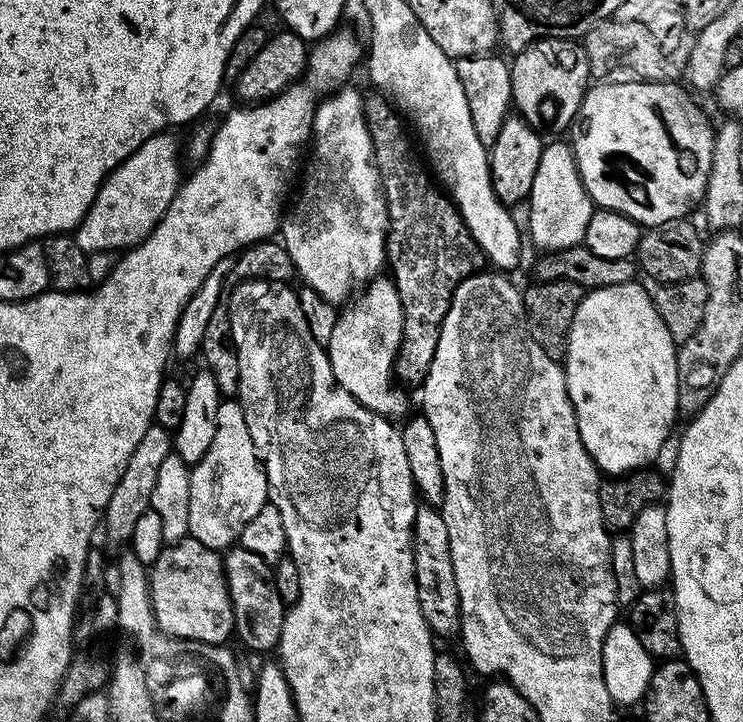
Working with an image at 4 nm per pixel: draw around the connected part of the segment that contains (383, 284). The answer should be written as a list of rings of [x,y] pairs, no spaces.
[[[372,278],[363,285],[362,291],[364,293],[361,296],[353,295],[337,315],[334,334],[330,334],[330,342],[326,345],[330,366],[334,370],[334,378],[337,382],[351,396],[358,398],[362,406],[366,406],[380,416],[397,418],[396,416],[402,415],[408,408],[408,400],[403,392],[405,389],[399,383],[394,382],[396,357],[400,355],[400,343],[404,337],[404,307],[395,283],[391,279]]]

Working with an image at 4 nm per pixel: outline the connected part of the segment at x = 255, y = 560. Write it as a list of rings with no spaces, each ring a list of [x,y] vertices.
[[[239,546],[229,547],[223,553],[222,559],[228,597],[236,619],[235,633],[243,641],[243,647],[255,654],[268,652],[271,648],[273,651],[280,643],[286,611],[286,606],[282,598],[278,598],[278,590],[274,586],[273,565],[258,558],[258,554],[252,553],[251,550]]]

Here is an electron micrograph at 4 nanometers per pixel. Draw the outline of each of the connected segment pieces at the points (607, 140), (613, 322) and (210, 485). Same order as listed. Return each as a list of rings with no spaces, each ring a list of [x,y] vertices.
[[[625,80],[623,82],[596,82],[589,87],[588,93],[584,96],[584,101],[580,104],[580,114],[578,117],[578,128],[580,133],[574,139],[574,151],[576,154],[576,165],[580,171],[580,177],[584,183],[584,188],[588,191],[588,196],[592,199],[593,205],[597,209],[608,209],[620,215],[628,216],[636,225],[645,229],[658,226],[662,222],[671,220],[683,220],[689,215],[688,211],[692,207],[699,205],[704,198],[704,191],[708,185],[708,175],[712,169],[712,156],[714,154],[714,140],[716,133],[714,124],[708,121],[708,116],[692,101],[693,93],[687,87],[679,88],[681,85],[676,82],[666,84],[651,84],[645,80]]]
[[[631,282],[622,285],[606,286],[605,288],[593,288],[580,300],[578,310],[574,314],[574,322],[570,326],[568,335],[568,351],[565,352],[562,361],[566,386],[570,394],[570,402],[574,406],[574,414],[578,422],[578,434],[582,434],[582,446],[594,458],[596,467],[601,473],[612,478],[619,478],[629,472],[644,470],[648,464],[664,448],[672,427],[678,421],[678,366],[676,365],[676,354],[678,351],[677,341],[673,340],[670,330],[666,330],[666,322],[658,314],[656,304],[652,301],[652,292],[644,289],[639,282]]]
[[[221,399],[217,429],[210,448],[190,468],[190,526],[188,535],[217,550],[227,549],[239,541],[242,530],[264,504],[269,503],[268,479],[256,455],[254,438],[246,426],[239,399]]]

